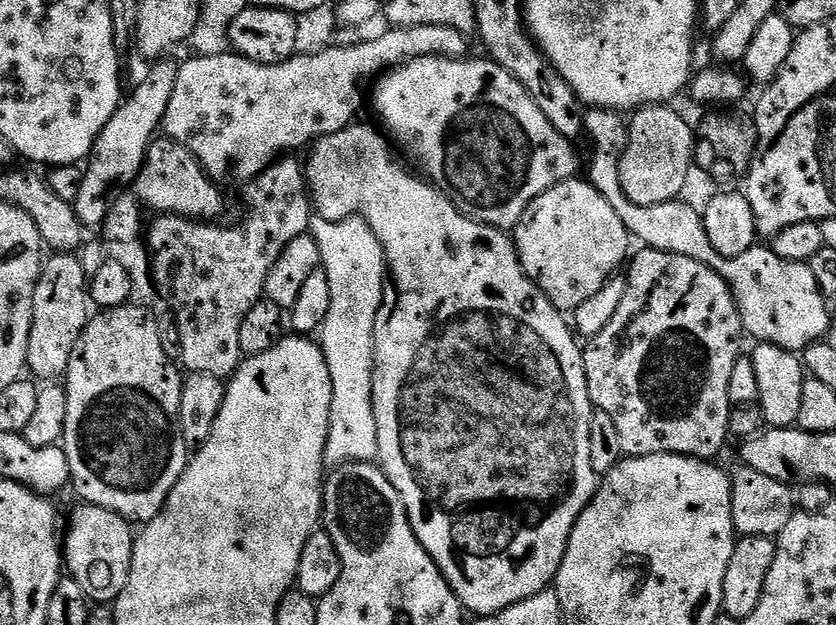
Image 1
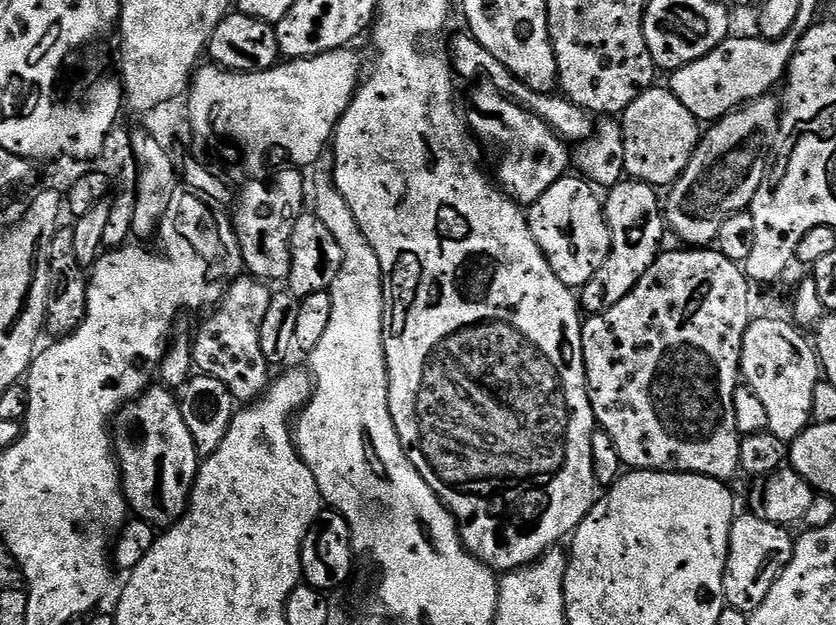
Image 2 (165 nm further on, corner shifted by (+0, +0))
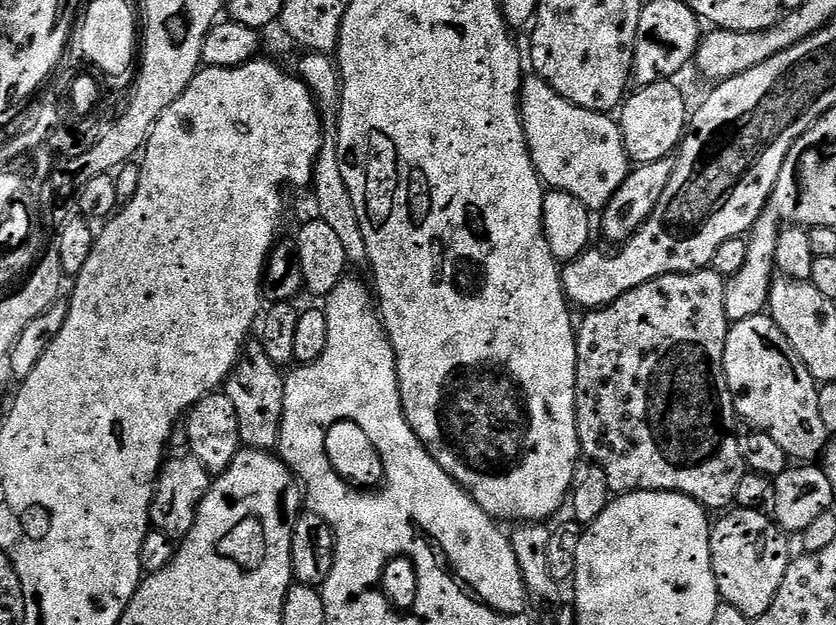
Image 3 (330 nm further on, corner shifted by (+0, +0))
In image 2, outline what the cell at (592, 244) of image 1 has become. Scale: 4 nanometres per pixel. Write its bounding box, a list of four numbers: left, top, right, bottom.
[526,174,610,290]

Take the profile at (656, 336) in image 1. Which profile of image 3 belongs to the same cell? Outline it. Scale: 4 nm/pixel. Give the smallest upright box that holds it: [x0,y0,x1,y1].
[576,267,746,510]

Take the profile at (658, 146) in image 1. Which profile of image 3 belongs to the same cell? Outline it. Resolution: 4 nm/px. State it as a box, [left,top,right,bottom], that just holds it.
[619,78,690,165]

